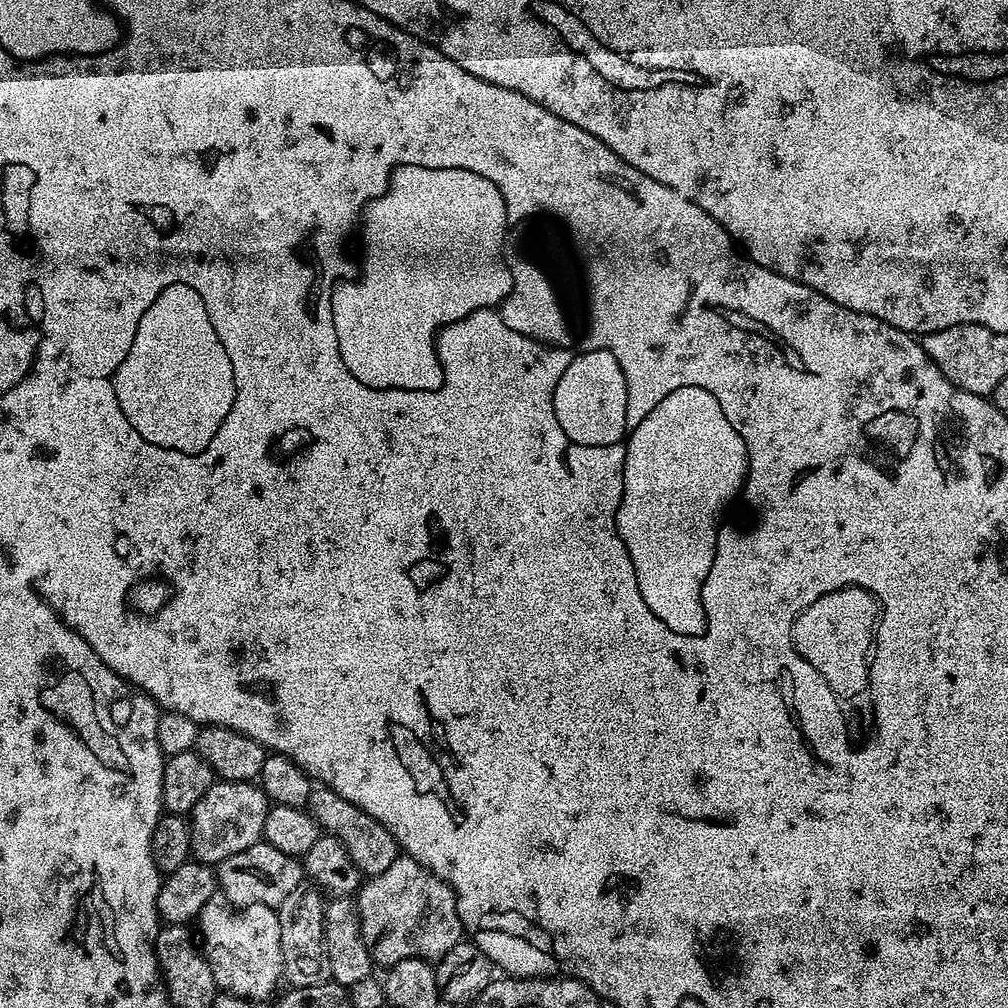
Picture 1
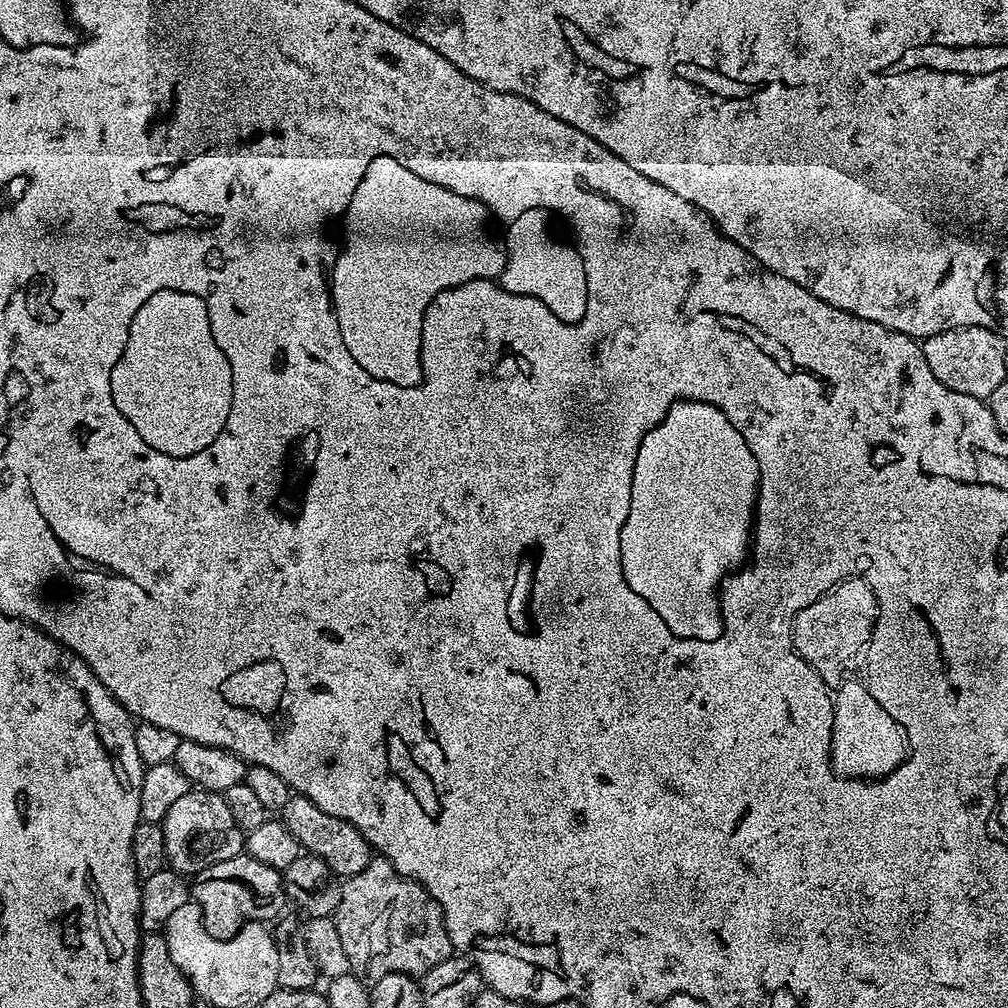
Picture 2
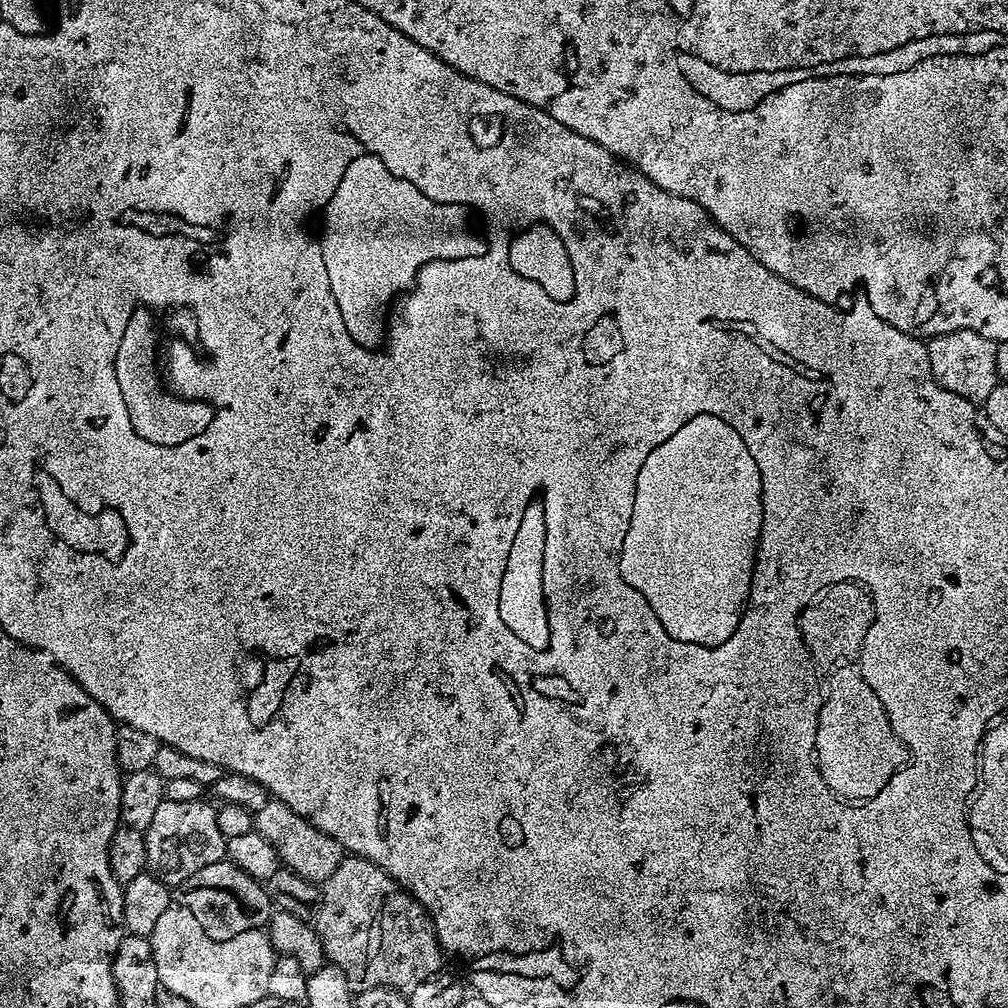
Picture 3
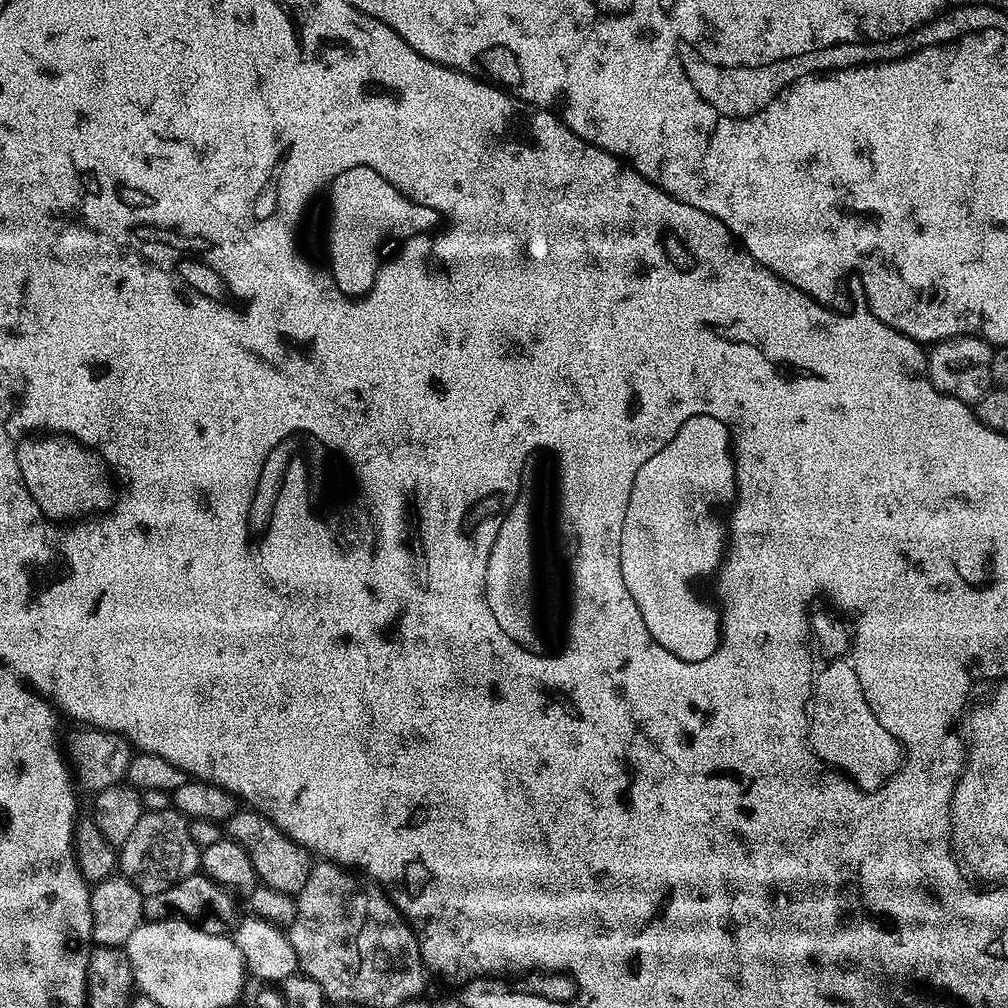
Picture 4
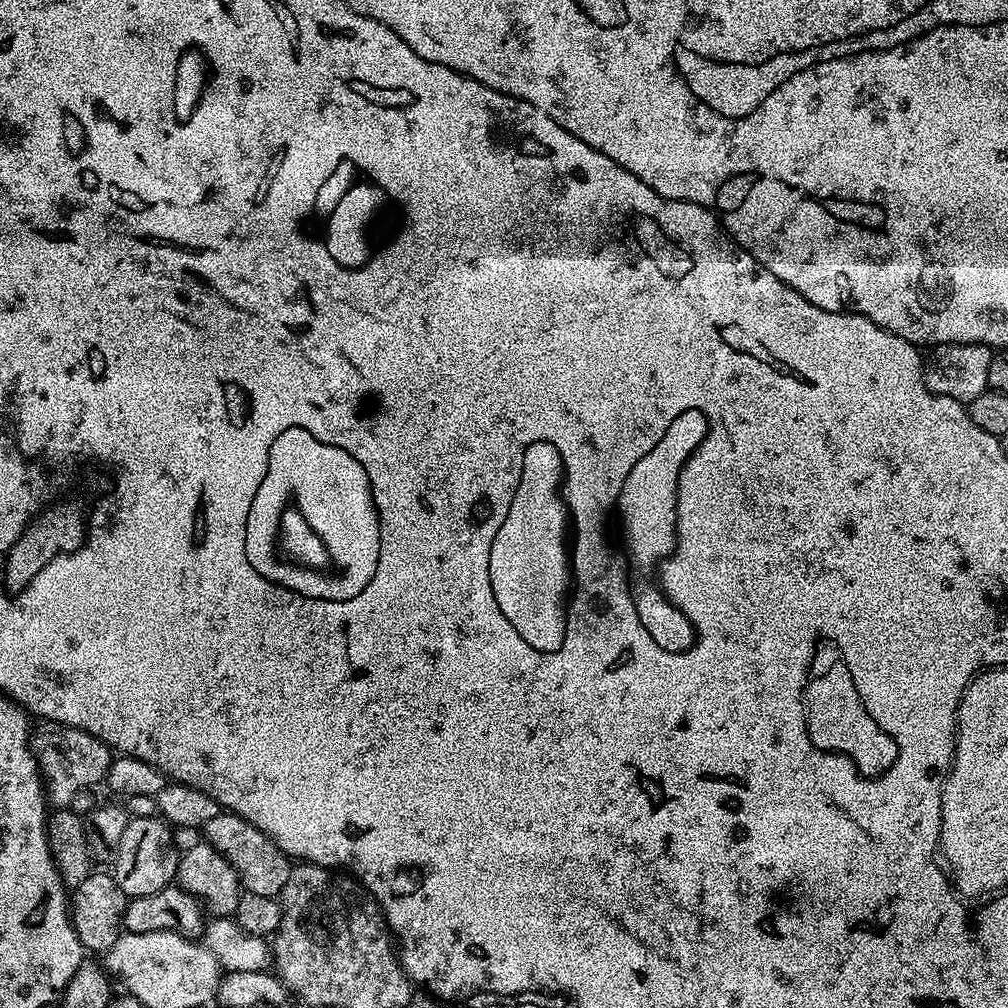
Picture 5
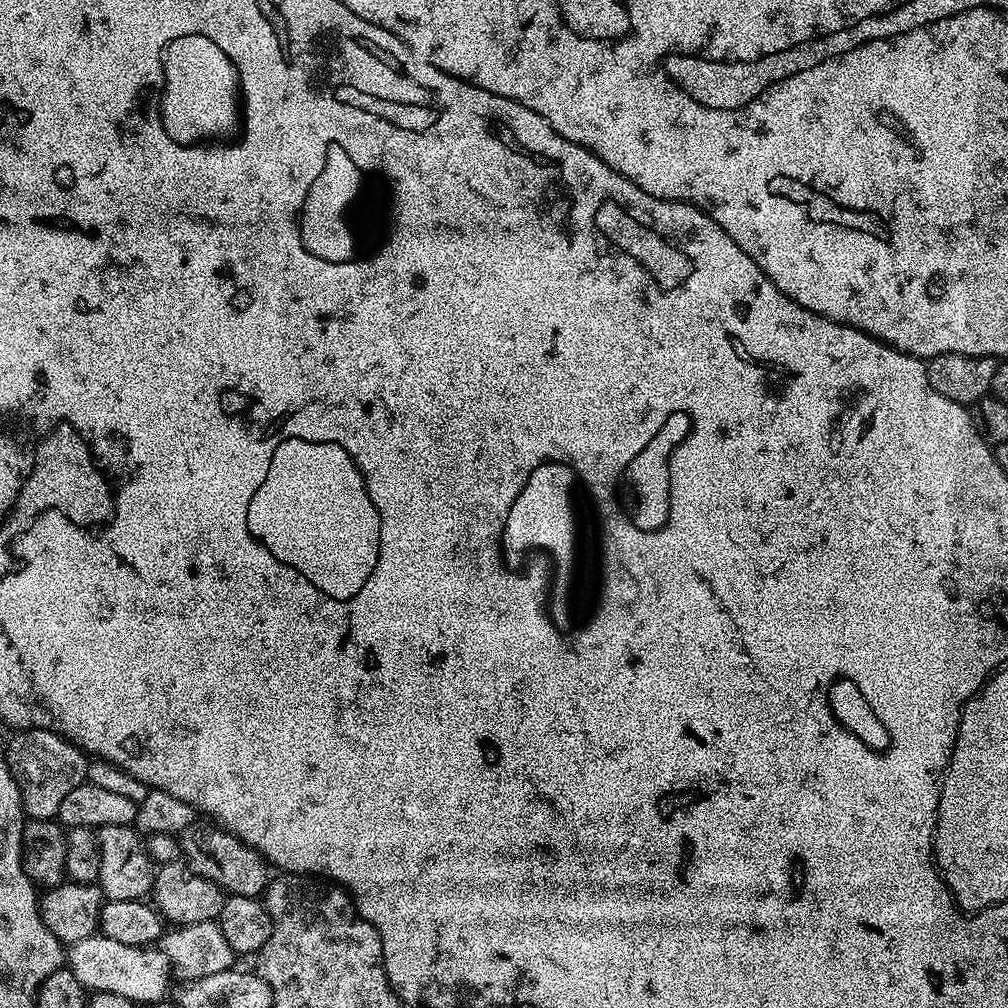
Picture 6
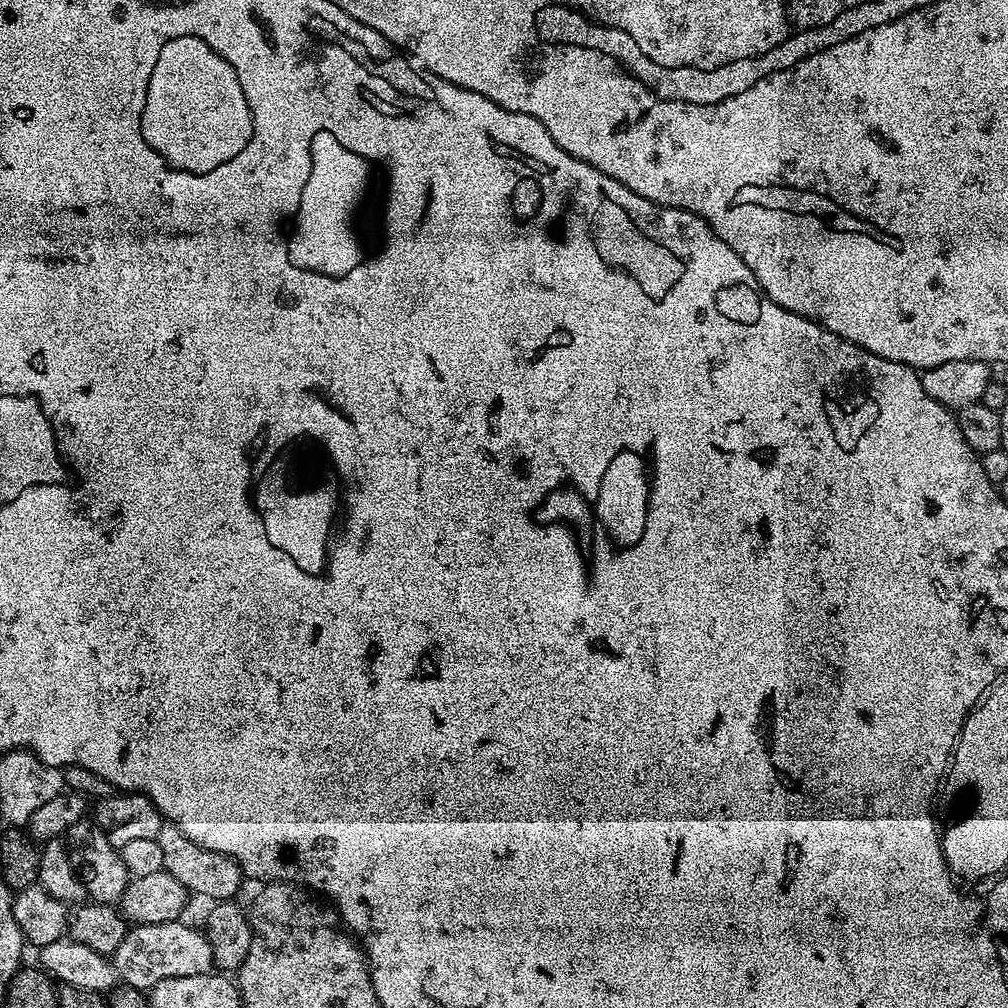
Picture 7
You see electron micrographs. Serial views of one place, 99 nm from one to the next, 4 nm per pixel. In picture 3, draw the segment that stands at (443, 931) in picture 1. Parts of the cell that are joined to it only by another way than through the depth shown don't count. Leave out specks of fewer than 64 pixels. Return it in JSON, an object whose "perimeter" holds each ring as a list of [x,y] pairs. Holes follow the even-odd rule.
{"perimeter":[[[346,858],[338,870],[334,870],[334,874],[324,880],[318,892],[314,927],[324,948],[327,963],[342,970],[348,985],[356,992],[392,988],[395,992],[410,993],[414,986],[422,986],[422,982],[437,975],[441,971],[440,963],[446,960],[445,953],[436,941],[432,921],[422,905],[379,866],[368,860]]]}

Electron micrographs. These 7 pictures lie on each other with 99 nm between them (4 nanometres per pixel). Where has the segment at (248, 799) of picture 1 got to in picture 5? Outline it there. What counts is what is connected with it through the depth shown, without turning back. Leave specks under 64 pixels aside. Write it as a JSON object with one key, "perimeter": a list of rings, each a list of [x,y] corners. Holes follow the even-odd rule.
{"perimeter":[[[159,815],[131,817],[119,833],[120,845],[116,848],[114,875],[125,896],[158,894],[158,890],[169,887],[177,879],[181,853],[173,840],[173,829]]]}

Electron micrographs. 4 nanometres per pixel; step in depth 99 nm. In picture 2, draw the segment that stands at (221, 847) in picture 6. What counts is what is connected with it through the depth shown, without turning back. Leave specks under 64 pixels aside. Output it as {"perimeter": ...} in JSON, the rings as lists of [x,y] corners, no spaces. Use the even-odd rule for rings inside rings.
{"perimeter":[[[291,796],[284,807],[282,823],[288,827],[290,834],[294,834],[305,853],[322,858],[322,862],[326,862],[326,866],[330,866],[337,877],[362,874],[362,870],[366,870],[366,866],[374,858],[374,849],[354,825],[342,818],[334,818],[334,814],[326,814],[326,810],[318,810],[318,806],[314,806],[314,802],[310,802],[310,798],[305,796]]]}

